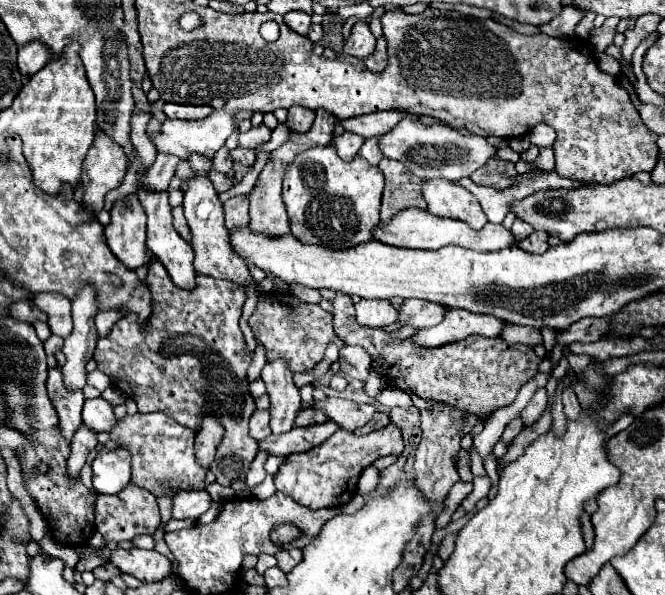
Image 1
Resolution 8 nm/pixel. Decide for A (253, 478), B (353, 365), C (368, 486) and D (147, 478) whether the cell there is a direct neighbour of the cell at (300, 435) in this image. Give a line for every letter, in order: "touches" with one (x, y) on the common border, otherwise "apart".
A: touches (264, 450)
B: apart
C: apart
D: apart

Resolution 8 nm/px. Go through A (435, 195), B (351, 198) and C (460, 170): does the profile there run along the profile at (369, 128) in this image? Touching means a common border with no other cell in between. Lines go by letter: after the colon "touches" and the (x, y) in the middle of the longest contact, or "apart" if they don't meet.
A: apart
B: apart
C: touches (394, 125)

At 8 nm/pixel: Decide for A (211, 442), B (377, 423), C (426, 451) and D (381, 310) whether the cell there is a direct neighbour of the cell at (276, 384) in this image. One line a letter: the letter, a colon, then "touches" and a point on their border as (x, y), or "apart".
A: apart
B: apart
C: apart
D: apart

